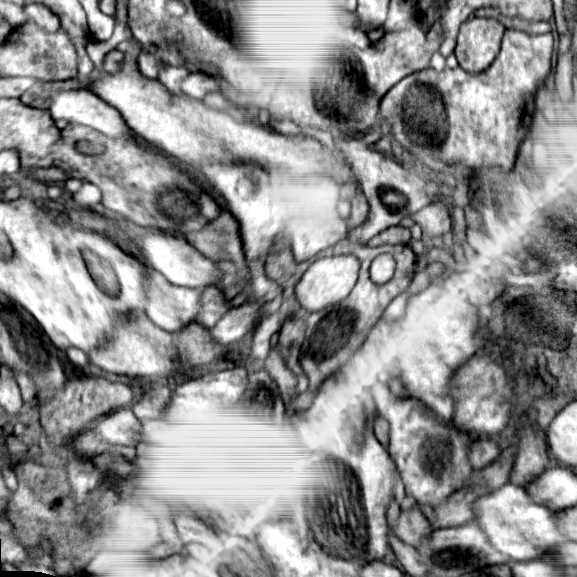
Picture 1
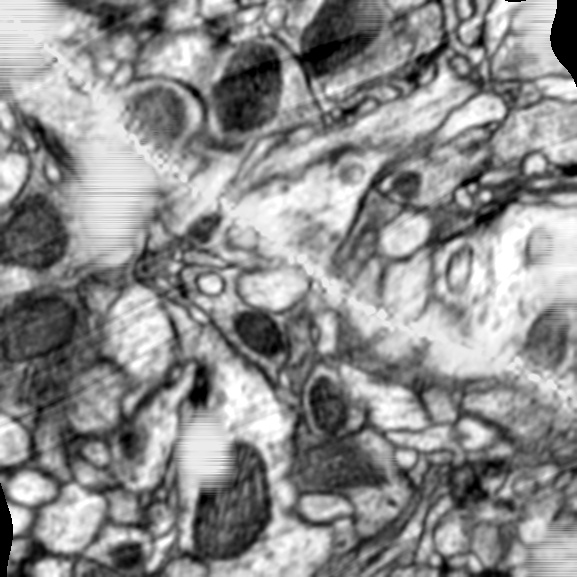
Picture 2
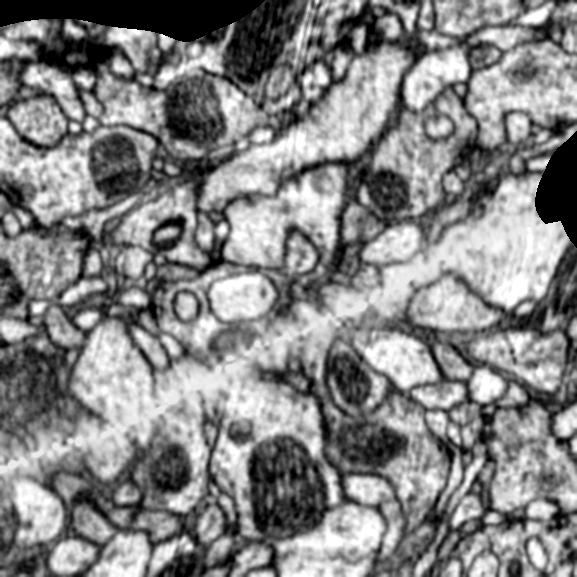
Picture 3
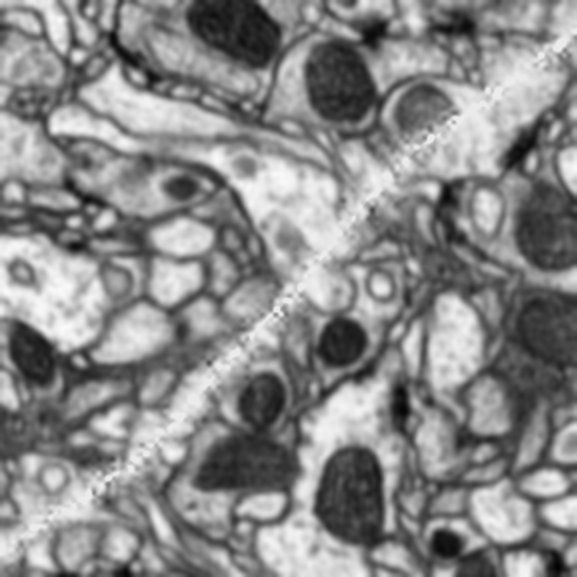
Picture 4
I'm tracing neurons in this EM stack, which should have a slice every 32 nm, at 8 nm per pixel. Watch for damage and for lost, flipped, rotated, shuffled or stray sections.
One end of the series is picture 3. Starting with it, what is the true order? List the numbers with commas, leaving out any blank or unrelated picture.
3, 1, 2, 4

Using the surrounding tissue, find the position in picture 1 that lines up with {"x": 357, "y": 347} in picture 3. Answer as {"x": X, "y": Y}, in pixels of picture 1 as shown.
{"x": 246, "y": 385}

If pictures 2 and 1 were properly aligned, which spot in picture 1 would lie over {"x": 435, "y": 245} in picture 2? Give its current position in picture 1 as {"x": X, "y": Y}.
{"x": 133, "y": 260}

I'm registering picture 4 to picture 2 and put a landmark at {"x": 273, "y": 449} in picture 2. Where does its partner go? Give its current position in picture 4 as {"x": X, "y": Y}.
{"x": 319, "y": 450}

